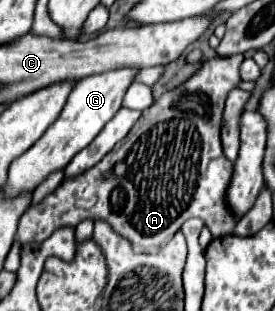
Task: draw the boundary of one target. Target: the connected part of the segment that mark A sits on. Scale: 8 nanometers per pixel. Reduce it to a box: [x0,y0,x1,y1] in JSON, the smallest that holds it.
[18,55,244,251]

